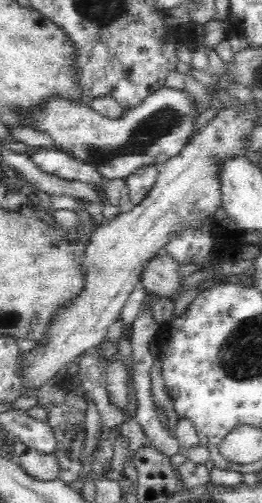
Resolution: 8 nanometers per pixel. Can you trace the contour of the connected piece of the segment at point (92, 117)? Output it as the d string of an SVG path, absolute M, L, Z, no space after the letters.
M161 87L147 96L139 106L126 111L115 120L105 118L87 102L69 103L61 97L49 99L30 121L49 135L59 150L92 164L107 179L125 179L138 168L165 164L189 144L201 108L189 92Z

